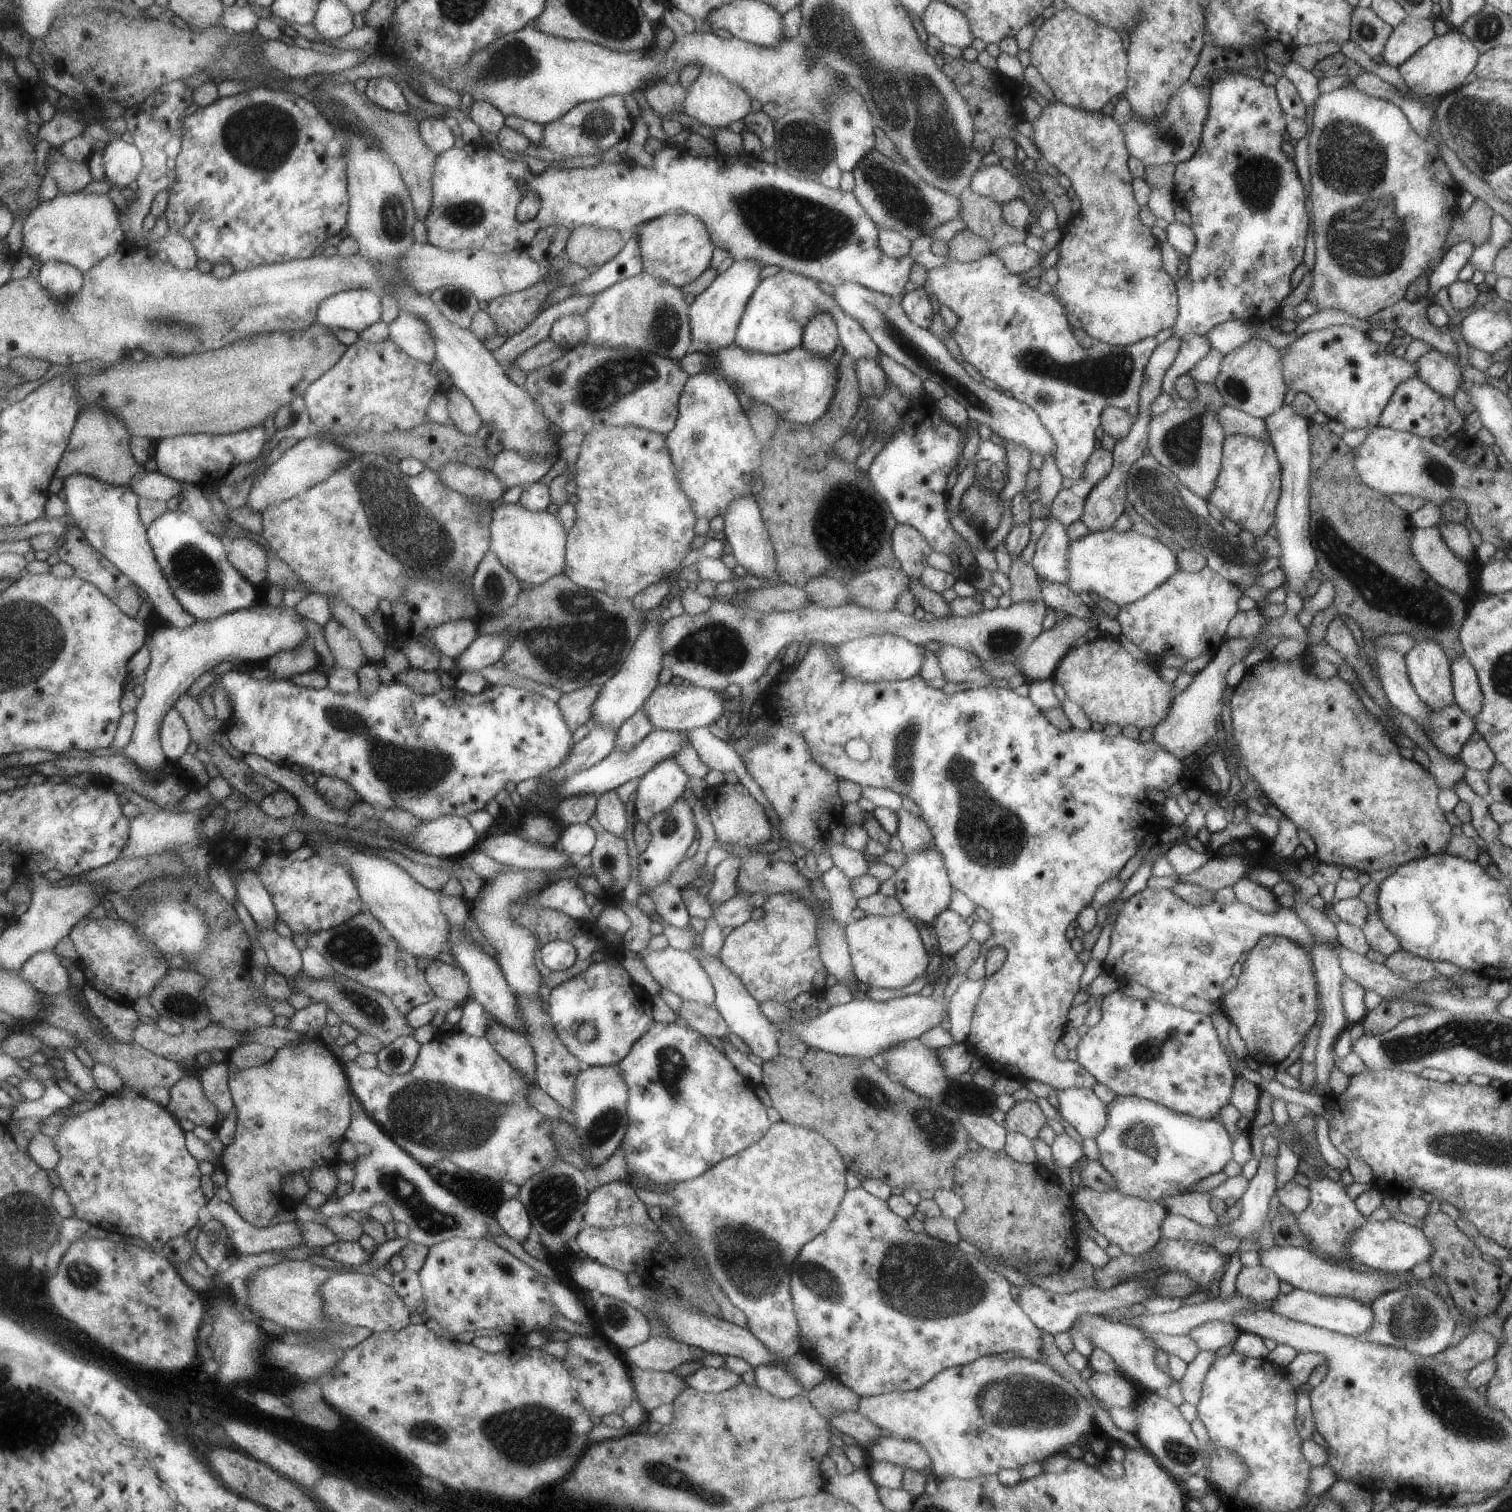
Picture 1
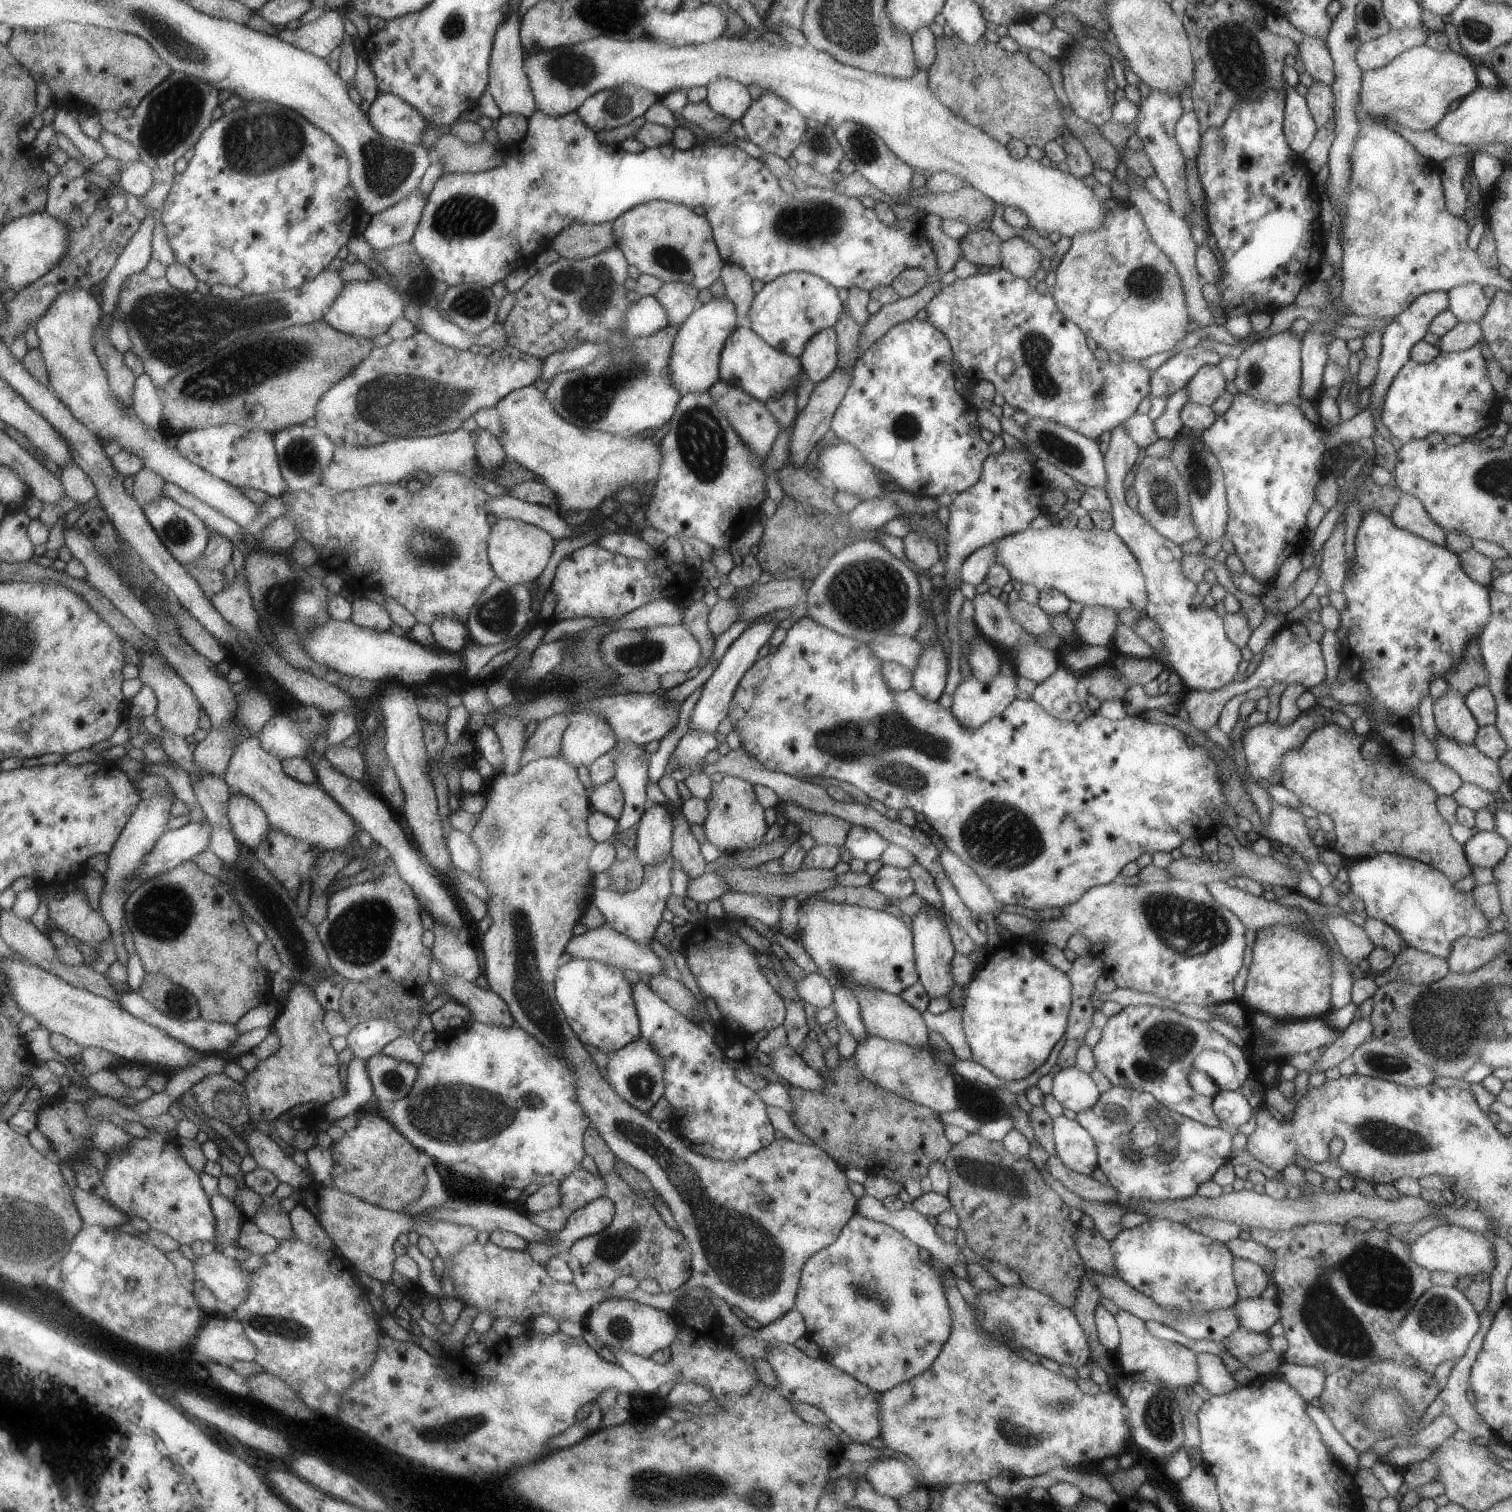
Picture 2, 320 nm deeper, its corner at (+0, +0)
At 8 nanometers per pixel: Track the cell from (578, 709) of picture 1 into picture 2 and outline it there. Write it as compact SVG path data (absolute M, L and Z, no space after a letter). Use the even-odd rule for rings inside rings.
M560 713L539 722L534 734L525 740L520 759L521 766L544 757L557 757L561 752L563 732L569 721L568 714Z

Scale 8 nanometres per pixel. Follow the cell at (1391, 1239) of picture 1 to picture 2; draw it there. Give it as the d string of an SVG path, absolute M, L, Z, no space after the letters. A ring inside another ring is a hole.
M1446 1223L1431 1228L1408 1246L1412 1260L1429 1271L1446 1271L1456 1273L1458 1276L1482 1273L1490 1277L1497 1263L1494 1244L1484 1233Z

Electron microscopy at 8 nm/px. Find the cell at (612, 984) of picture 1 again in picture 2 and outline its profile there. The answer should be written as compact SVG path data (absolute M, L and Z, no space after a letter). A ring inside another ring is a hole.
M573 958L567 964L560 965L557 970L555 995L572 1030L584 1044L592 1044L609 1055L641 1036L638 1013L632 993L633 986L626 981L623 971L600 961Z

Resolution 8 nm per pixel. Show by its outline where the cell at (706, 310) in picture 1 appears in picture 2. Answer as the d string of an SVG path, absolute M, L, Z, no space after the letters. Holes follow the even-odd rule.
M723 296L712 298L707 304L700 304L686 320L673 342L669 362L669 379L681 397L688 393L703 393L721 378L719 360L726 339L739 326L734 303Z

